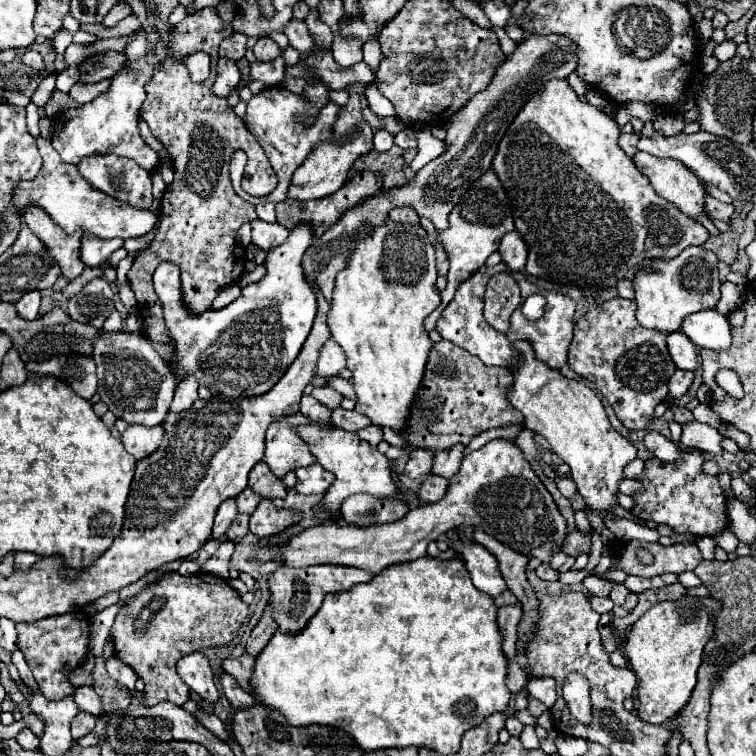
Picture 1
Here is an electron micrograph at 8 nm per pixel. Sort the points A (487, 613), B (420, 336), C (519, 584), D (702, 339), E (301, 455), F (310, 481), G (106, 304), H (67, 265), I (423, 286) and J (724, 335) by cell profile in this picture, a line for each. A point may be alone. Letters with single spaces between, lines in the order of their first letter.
A
B I
C
D J
E
F
G
H

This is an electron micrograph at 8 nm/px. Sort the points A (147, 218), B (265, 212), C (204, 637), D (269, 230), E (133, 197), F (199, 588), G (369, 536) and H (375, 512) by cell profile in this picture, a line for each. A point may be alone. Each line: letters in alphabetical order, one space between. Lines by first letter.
A
B
C F
D
E
G
H

